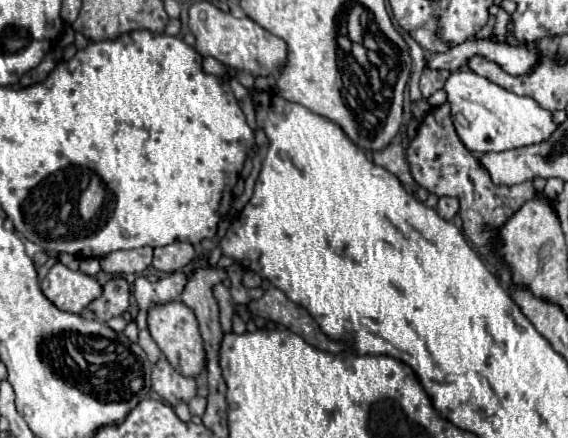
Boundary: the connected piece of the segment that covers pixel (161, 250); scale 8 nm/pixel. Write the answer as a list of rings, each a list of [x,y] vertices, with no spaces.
[[[174,243],[174,245],[164,245],[154,249],[154,259],[152,267],[162,271],[162,273],[174,273],[188,265],[194,259],[194,247],[186,243]]]

